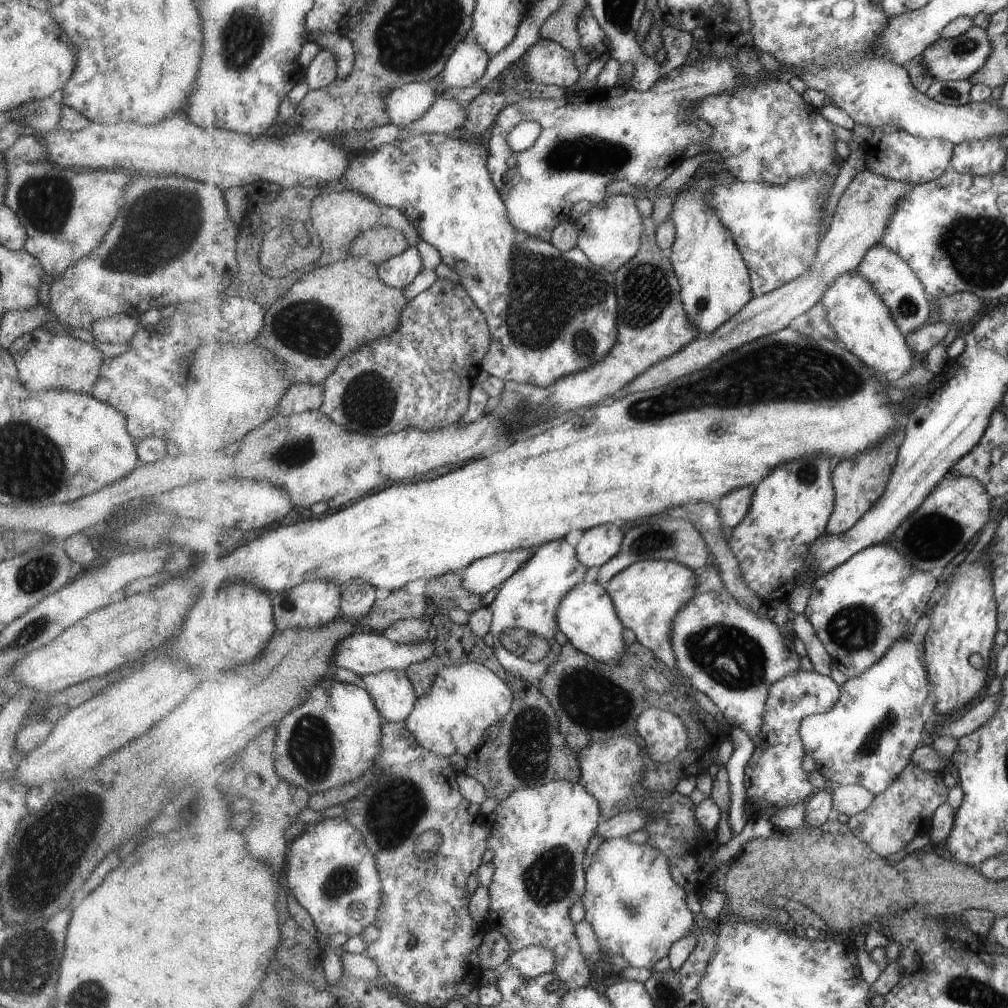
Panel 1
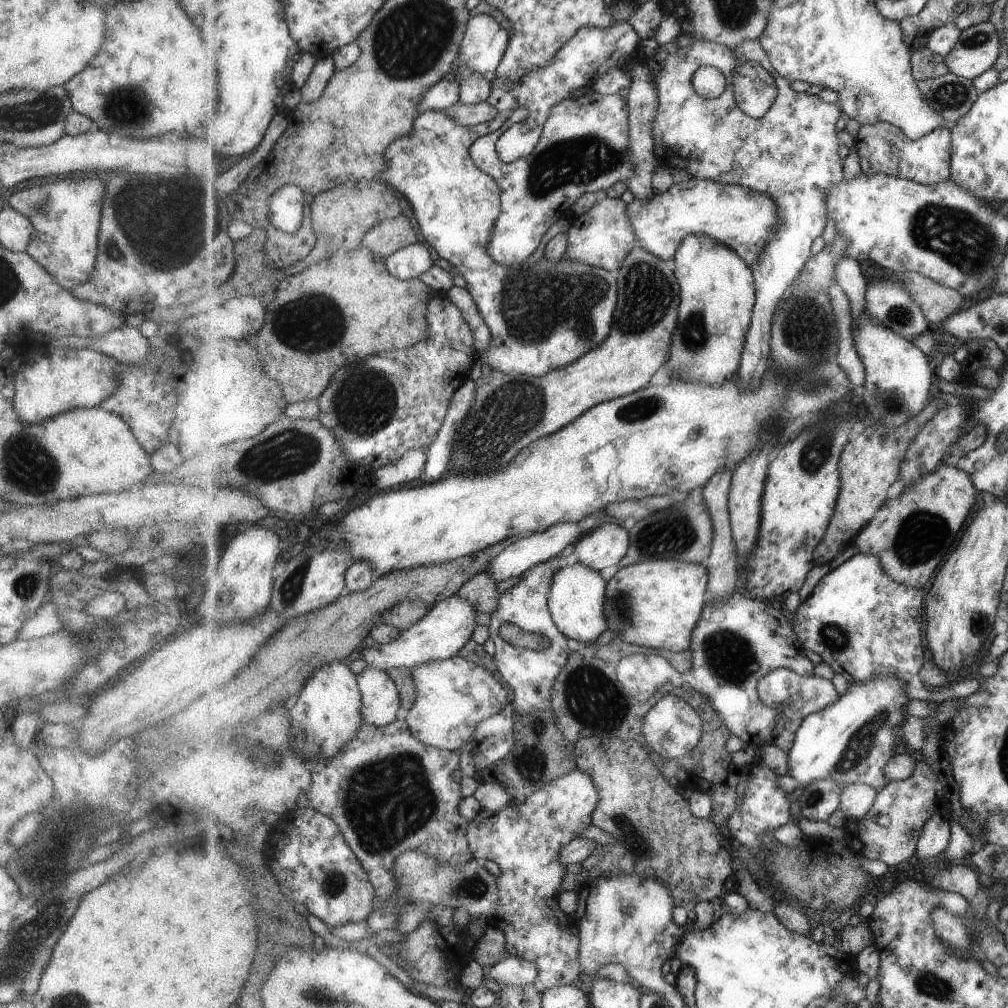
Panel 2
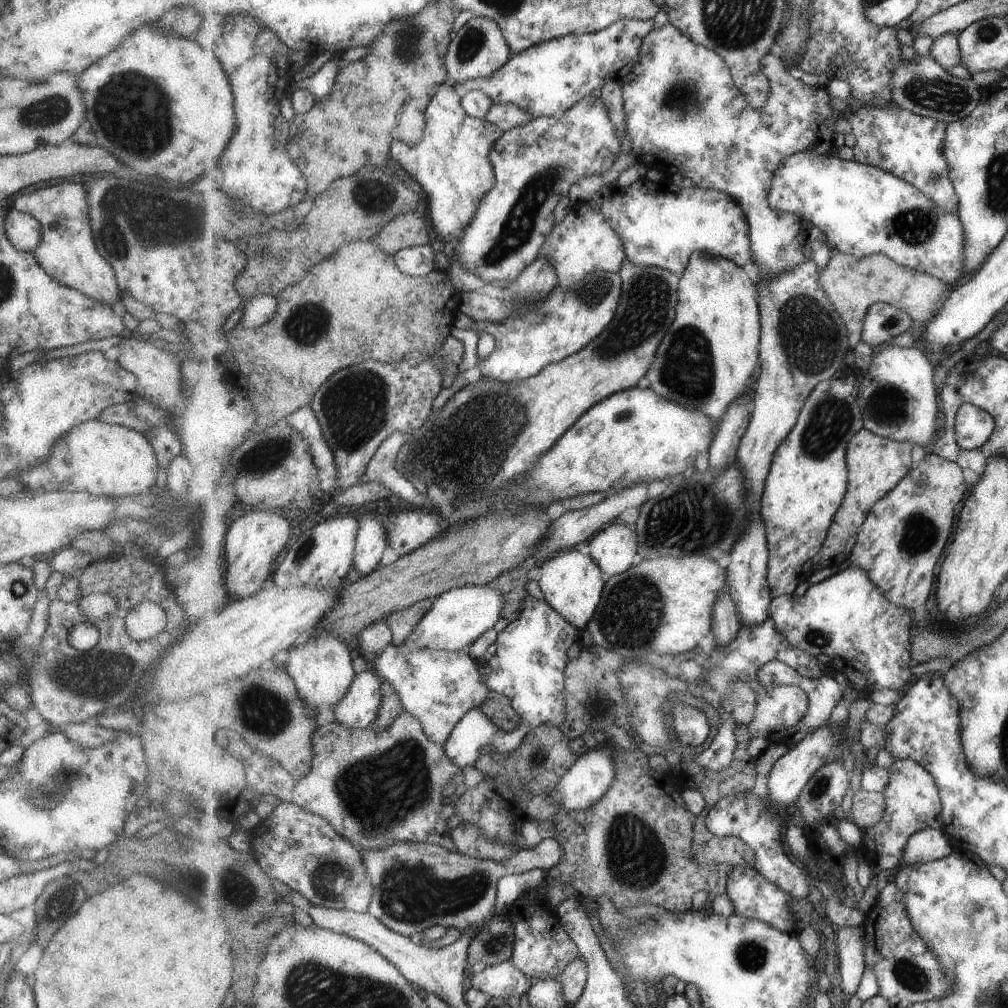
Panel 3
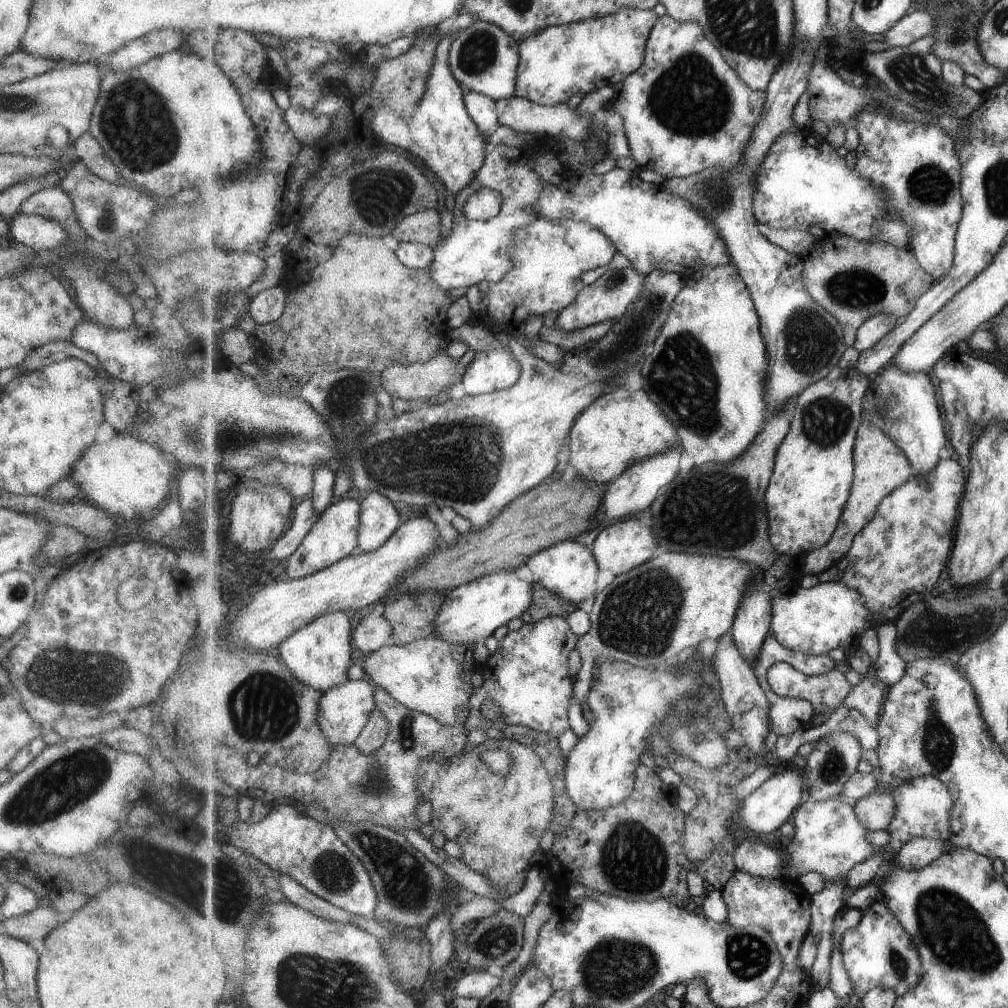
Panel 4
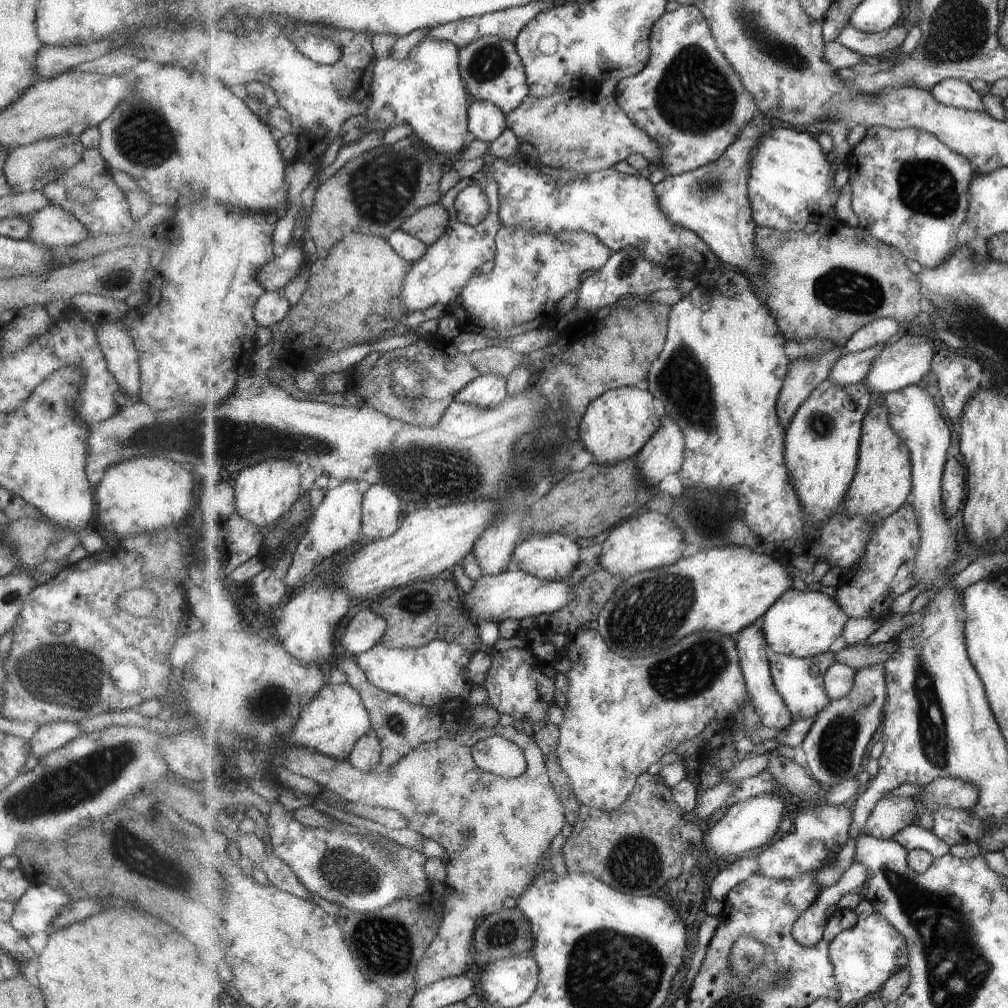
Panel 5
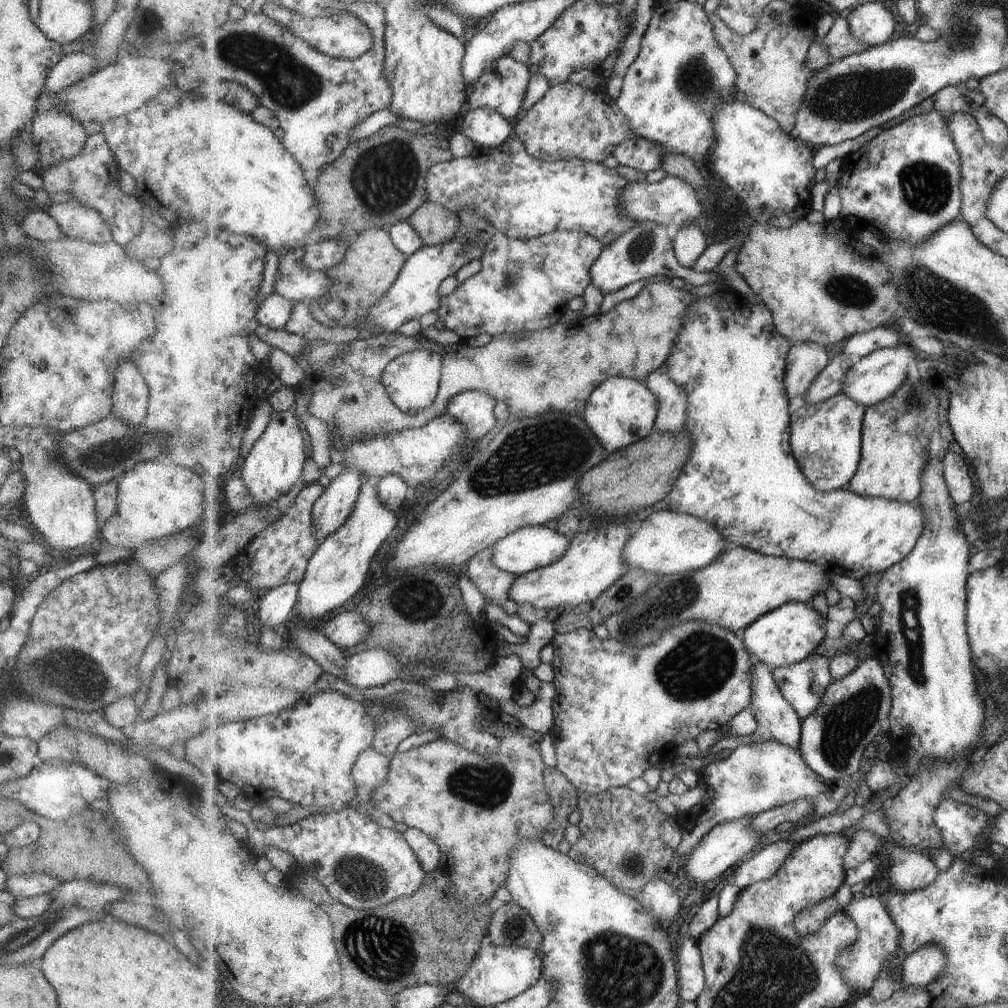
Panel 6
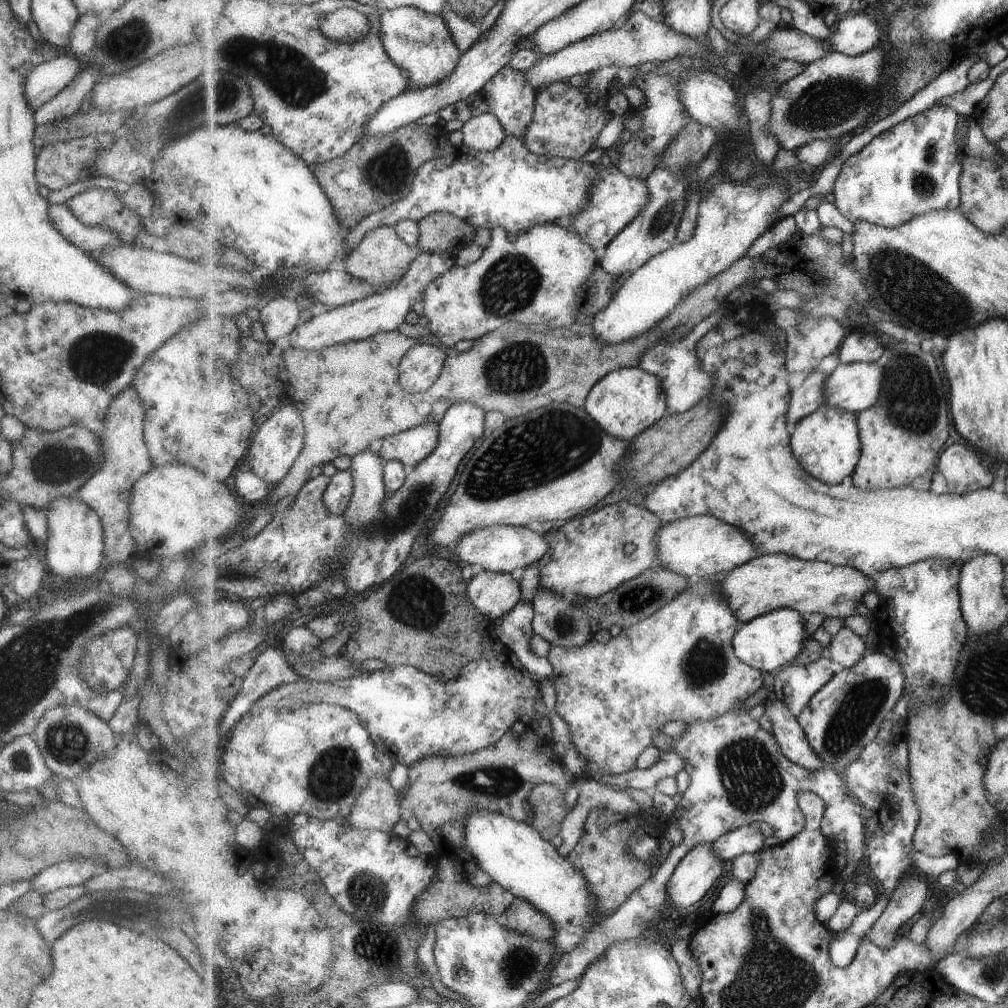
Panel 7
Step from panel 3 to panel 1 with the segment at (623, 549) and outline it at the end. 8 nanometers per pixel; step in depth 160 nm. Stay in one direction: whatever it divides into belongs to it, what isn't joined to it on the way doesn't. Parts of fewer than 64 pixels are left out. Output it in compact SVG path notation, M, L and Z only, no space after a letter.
M603 524L587 530L576 546L579 561L588 568L601 568L622 552L625 538L618 525Z

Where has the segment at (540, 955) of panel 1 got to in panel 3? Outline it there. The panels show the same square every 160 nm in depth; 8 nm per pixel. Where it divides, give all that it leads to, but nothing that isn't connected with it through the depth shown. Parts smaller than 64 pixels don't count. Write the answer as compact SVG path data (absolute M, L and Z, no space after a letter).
M513 962L485 967L478 974L470 974L471 988L483 990L494 998L523 997L533 986L535 980L520 972Z

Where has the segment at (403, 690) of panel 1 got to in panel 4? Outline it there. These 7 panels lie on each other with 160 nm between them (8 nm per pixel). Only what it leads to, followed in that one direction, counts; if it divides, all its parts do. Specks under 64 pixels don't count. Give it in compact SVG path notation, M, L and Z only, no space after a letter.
M348 680L328 690L321 699L319 722L332 746L351 746L369 722L376 707L376 688L370 680Z

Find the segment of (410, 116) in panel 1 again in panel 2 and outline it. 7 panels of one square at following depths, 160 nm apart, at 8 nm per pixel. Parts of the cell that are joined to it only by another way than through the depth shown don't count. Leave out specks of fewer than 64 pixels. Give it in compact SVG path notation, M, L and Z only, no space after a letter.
M454 76L441 80L438 84L435 84L433 88L427 90L425 98L419 102L419 112L421 115L429 110L449 110L453 104L457 104L460 101L461 84L459 84L459 78Z

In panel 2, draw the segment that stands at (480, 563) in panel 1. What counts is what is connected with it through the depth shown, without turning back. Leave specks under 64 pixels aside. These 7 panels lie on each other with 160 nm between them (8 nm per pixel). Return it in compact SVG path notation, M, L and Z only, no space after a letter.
M590 519L583 523L559 522L558 524L553 524L553 526L546 531L535 532L531 534L531 536L527 536L527 538L521 538L521 540L517 540L515 543L509 544L507 547L503 547L503 552L501 552L495 560L491 560L491 566L487 568L487 572L483 573L493 576L493 578L495 578L495 580L499 580L499 582L509 580L509 578L521 578L529 572L531 568L537 568L539 564L549 562L549 560L552 560L554 557L560 556L561 552L563 552L567 546L576 544L576 542L584 535L586 527L590 526L590 522Z

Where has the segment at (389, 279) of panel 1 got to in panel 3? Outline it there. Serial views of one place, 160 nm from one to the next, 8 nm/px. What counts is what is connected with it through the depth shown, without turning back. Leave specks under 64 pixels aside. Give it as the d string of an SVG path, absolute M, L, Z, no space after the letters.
M413 246L394 256L399 269L410 276L425 277L435 271L435 248L433 246Z

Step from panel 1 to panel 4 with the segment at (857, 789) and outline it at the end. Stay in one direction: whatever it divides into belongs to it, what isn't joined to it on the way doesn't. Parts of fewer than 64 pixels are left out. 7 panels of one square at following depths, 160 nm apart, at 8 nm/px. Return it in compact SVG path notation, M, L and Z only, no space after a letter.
M877 790L853 805L859 820L869 832L885 831L896 817L897 804L891 793Z

